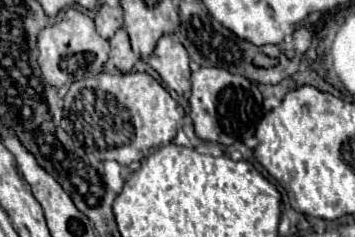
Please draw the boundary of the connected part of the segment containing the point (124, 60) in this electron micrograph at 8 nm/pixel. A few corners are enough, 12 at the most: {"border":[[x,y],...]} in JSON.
{"border":[[120,28],[110,38],[110,60],[122,72],[136,64],[128,34]]}

